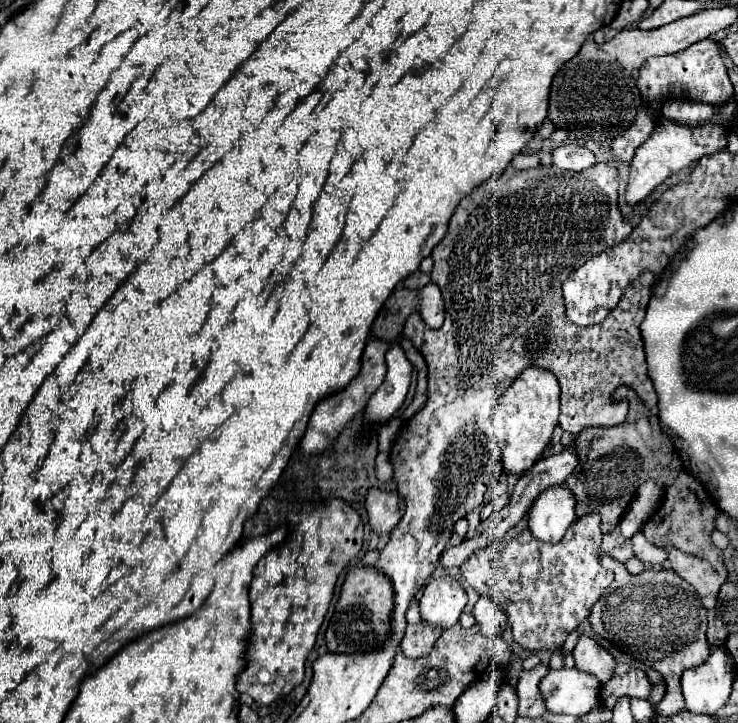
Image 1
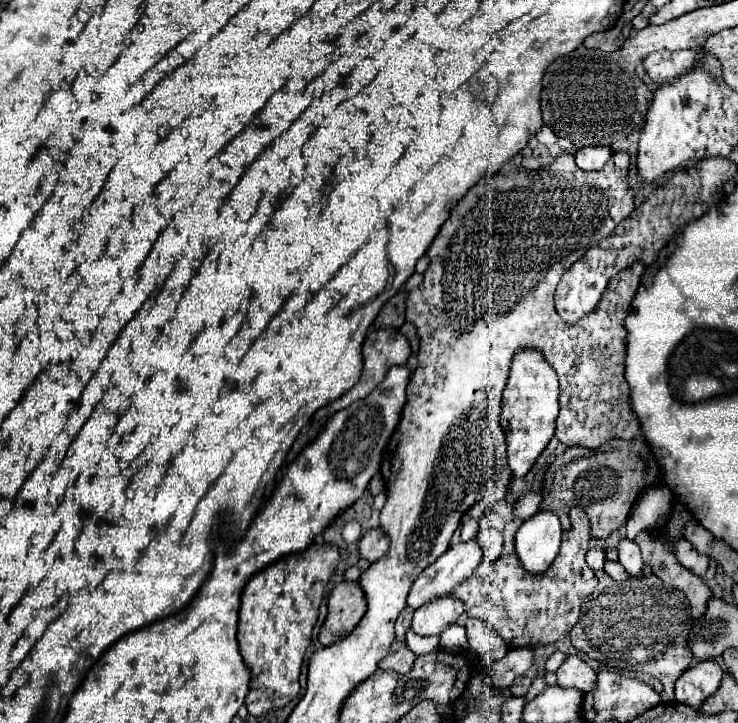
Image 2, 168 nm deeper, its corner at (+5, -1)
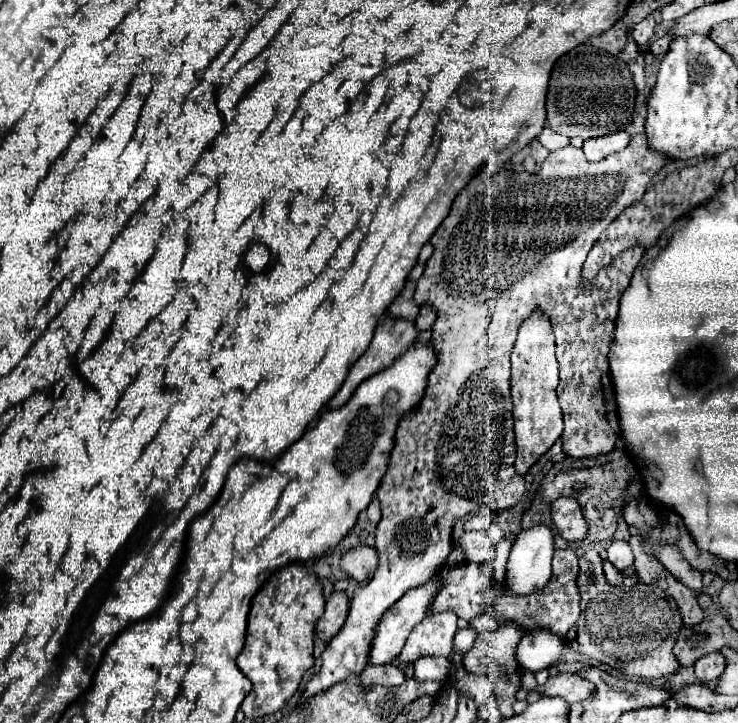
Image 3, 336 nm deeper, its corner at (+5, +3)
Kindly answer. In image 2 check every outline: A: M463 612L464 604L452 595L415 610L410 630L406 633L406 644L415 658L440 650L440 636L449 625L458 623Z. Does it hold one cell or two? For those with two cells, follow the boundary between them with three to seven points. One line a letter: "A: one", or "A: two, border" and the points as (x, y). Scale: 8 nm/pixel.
A: two, border (410, 630), (418, 635), (435, 635), (439, 638)

